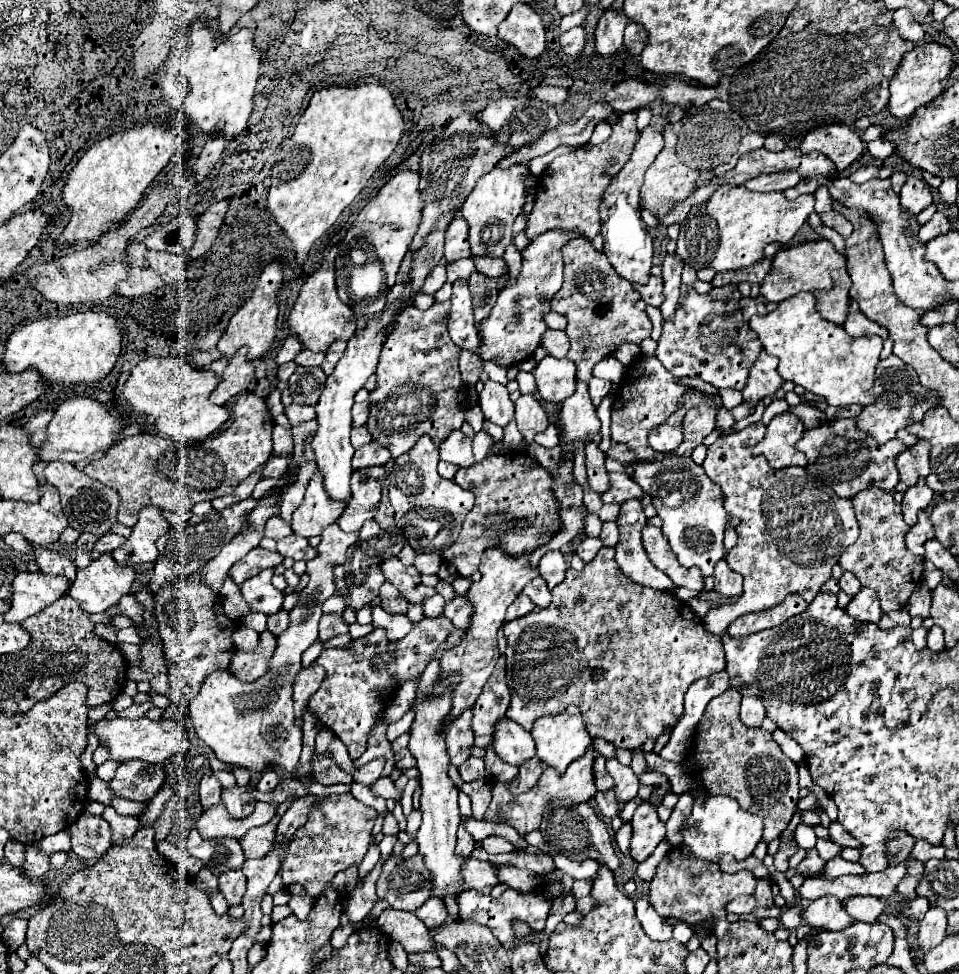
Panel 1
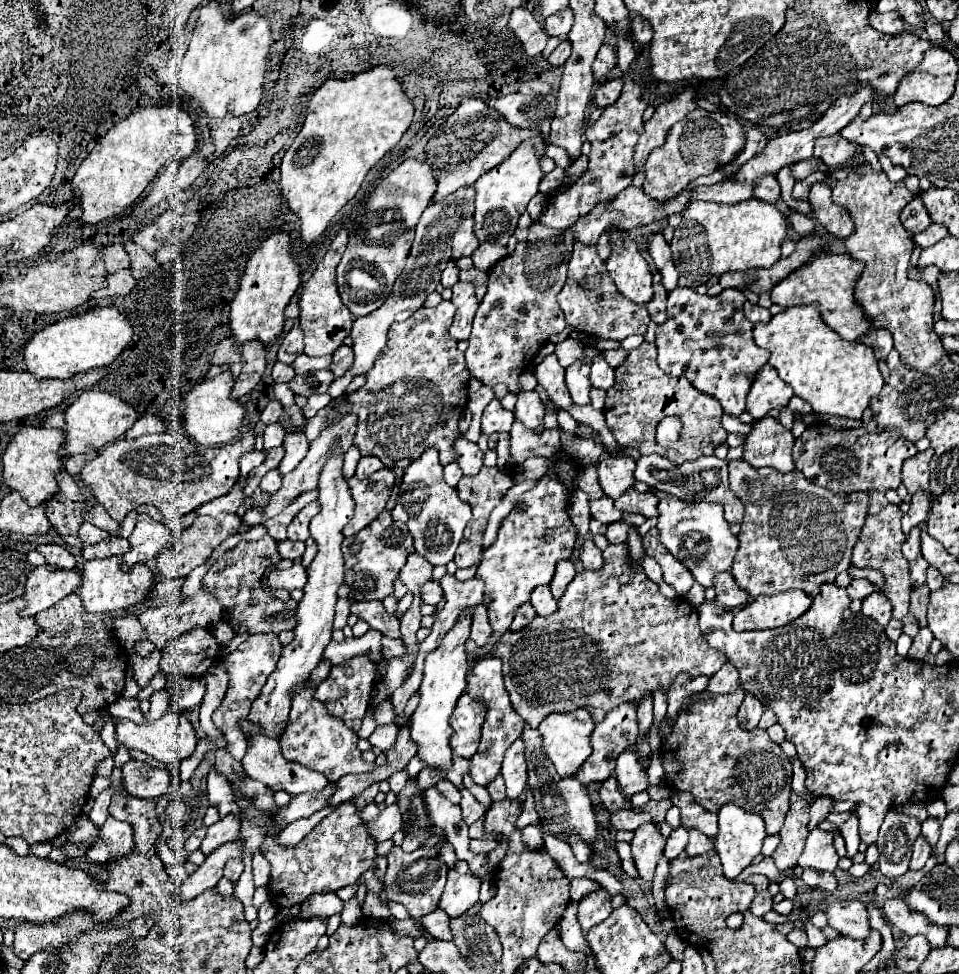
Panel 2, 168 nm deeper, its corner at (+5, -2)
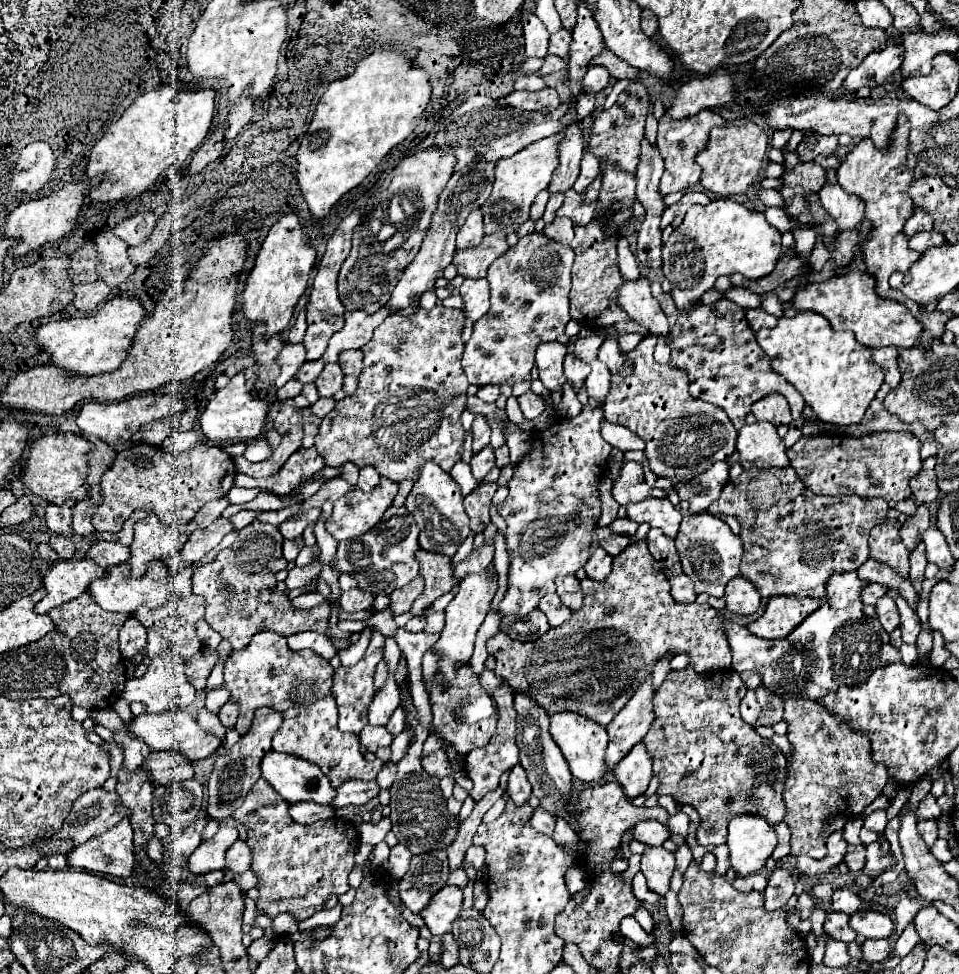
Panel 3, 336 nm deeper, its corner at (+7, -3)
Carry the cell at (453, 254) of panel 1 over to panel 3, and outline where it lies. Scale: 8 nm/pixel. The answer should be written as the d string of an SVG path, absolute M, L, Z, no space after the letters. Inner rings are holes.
M479 209L471 211L467 221L457 233L457 249L467 249L479 245L483 239L483 215Z

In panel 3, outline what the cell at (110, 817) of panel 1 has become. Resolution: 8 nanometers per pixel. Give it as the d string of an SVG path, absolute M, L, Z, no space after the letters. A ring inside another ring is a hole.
M123 817L109 831L73 847L67 853L67 863L75 869L115 875L123 879L129 877L135 867L133 827L129 819Z

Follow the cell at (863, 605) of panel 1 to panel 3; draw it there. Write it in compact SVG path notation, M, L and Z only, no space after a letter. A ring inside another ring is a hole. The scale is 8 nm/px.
M885 595L883 599L879 599L879 603L875 603L875 611L877 611L877 619L881 621L881 625L887 633L891 633L895 627L899 627L899 611L891 597Z

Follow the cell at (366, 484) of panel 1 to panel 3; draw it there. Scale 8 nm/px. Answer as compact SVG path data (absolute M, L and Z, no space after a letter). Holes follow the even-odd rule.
M381 479L379 485L365 493L359 487L345 493L333 507L331 517L327 519L327 531L337 539L351 539L373 529L383 517L385 509L391 505L397 495L397 483L391 479Z

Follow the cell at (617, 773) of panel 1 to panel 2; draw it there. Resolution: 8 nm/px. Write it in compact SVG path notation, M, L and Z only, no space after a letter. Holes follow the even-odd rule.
M625 750L621 758L617 758L617 768L615 768L615 778L621 786L621 790L629 796L647 790L649 780L647 780L647 770L643 768L639 756L631 750Z

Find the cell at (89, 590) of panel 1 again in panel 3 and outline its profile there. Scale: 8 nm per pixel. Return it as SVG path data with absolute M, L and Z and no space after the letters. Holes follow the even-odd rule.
M151 561L147 565L145 575L139 577L139 579L133 579L125 571L125 563L121 563L121 565L115 565L115 567L107 569L105 577L99 577L89 585L89 593L91 593L93 601L101 609L117 611L117 613L133 613L139 607L149 607L149 609L161 607L171 597L171 591L173 591L173 579L169 577L169 569L163 561Z

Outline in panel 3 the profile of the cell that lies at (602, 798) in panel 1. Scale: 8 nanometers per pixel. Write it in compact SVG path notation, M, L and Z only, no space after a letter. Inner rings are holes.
M649 819L631 827L631 835L635 841L647 843L647 845L661 845L669 837L669 831L667 831L667 825Z

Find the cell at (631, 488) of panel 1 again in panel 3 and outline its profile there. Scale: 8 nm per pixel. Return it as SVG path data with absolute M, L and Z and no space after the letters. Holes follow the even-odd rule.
M643 499L639 503L629 503L627 517L637 523L649 523L651 527L659 527L669 537L675 537L681 523L681 513L671 505L669 499Z

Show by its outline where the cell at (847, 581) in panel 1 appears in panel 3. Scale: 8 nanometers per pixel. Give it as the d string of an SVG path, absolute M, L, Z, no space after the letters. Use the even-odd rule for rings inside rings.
M869 583L867 587L863 587L863 595L861 595L863 605L875 605L875 601L877 601L879 597L883 597L883 595L887 593L887 589L889 589L889 587L885 587L885 585Z

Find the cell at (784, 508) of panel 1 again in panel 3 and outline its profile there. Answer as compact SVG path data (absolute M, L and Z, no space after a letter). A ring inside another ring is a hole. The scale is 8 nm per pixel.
M751 467L737 479L731 479L723 487L719 499L707 509L707 513L717 517L739 517L739 537L745 547L741 577L751 581L763 597L805 595L815 599L825 595L825 583L833 573L855 571L869 559L869 531L885 521L887 511L889 505L883 499L815 495L811 489L803 487L793 467ZM761 579L773 579L773 589L761 591Z

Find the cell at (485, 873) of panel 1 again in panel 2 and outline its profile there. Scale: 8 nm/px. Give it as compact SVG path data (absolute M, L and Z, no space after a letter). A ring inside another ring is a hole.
M449 870L447 884L443 896L439 900L439 908L447 912L447 916L457 918L465 914L479 900L479 880L469 872L465 876Z

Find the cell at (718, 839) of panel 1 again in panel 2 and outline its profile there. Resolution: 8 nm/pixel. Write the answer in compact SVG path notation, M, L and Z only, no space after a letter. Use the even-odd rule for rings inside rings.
M735 804L723 806L719 810L719 836L715 838L715 848L721 856L725 878L729 878L729 880L737 878L753 862L753 858L757 854L761 854L765 836L767 836L767 832L765 832L765 822L763 822L761 814L747 812Z

